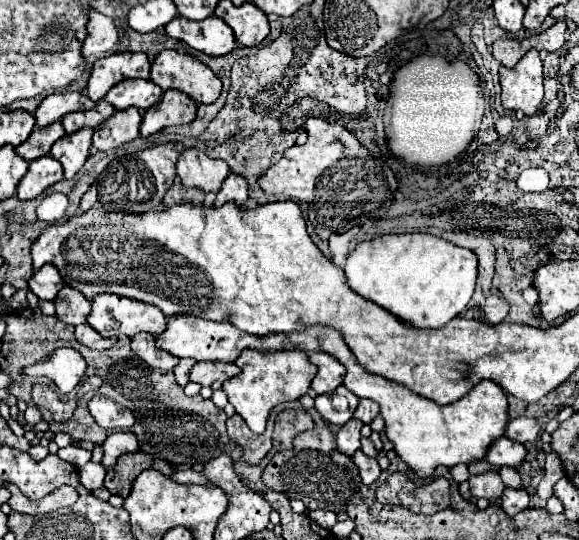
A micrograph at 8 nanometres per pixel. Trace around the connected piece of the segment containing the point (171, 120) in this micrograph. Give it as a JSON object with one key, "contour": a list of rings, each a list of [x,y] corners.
{"contour":[[[168,90],[164,92],[158,104],[146,110],[140,126],[140,136],[148,138],[150,134],[162,128],[168,128],[174,124],[190,124],[194,118],[196,118],[196,102],[182,92]]]}

